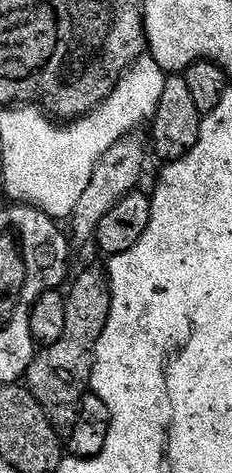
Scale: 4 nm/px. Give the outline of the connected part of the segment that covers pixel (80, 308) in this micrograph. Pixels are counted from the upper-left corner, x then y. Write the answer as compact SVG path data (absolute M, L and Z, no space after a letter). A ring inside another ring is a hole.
M89 269L77 278L72 278L67 289L67 319L63 326L63 335L59 343L44 346L34 356L33 362L23 378L24 384L39 401L54 428L61 435L67 435L75 427L75 419L79 415L81 400L90 392L89 380L93 374L93 356L97 350L99 339L103 335L103 327L107 327L107 319L111 311L111 295L109 279L104 272Z

